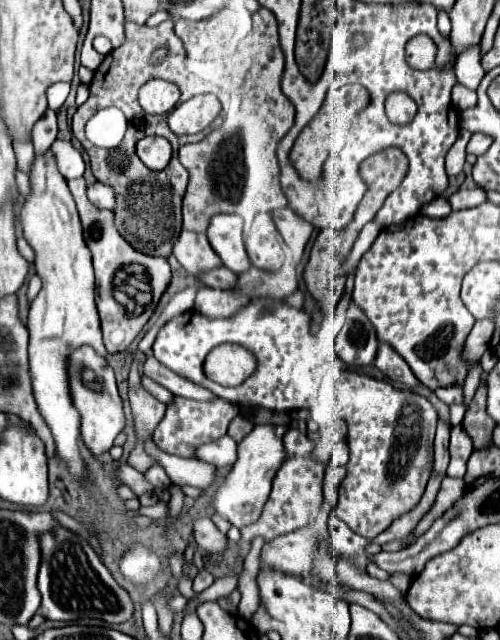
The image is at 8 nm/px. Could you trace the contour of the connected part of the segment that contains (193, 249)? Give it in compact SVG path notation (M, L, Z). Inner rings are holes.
M183 229L179 239L175 241L173 255L191 275L199 275L221 265L221 259L209 245L207 235L205 235L205 243L201 243L201 233L187 231L187 229Z

